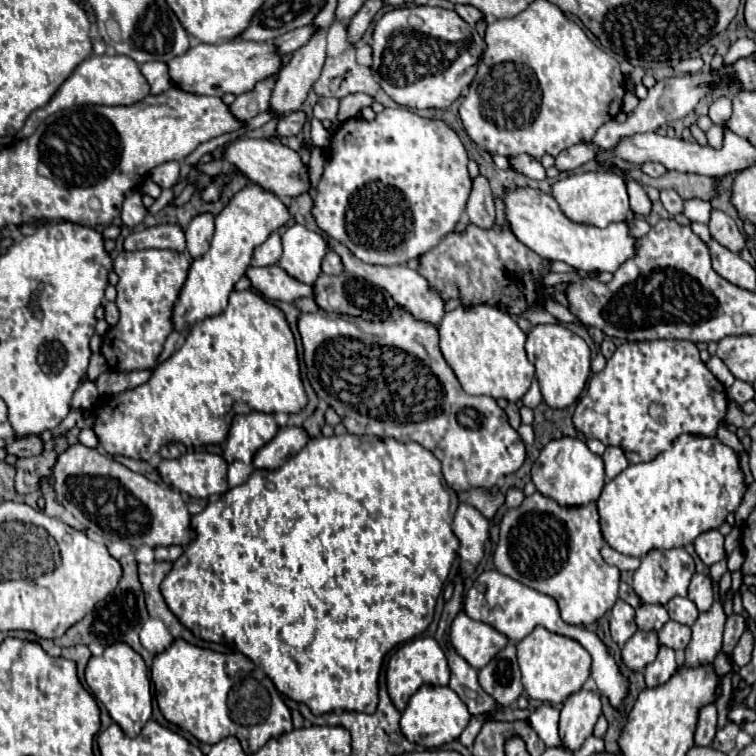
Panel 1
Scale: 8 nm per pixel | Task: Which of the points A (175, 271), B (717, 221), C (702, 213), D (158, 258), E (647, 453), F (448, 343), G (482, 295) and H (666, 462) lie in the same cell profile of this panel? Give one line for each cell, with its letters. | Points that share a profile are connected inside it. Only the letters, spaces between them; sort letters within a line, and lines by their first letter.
A D
B
C
E
F
G
H

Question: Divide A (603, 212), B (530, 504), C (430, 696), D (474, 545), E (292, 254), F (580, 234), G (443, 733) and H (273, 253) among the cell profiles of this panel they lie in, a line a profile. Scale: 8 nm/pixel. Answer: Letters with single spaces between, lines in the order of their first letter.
A
B
C G
D
E
F
H

